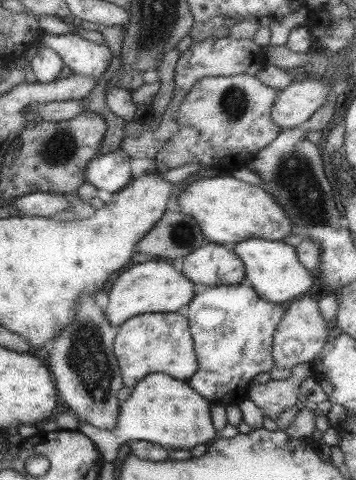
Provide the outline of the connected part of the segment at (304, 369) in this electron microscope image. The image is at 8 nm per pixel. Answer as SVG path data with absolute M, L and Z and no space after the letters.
M298 363L291 367L291 376L286 380L268 380L265 383L252 383L247 392L251 400L263 414L275 419L286 408L298 406L298 386L307 377L314 375L310 363Z

